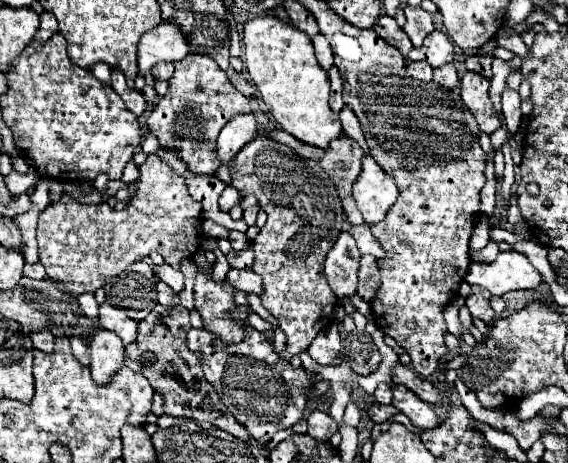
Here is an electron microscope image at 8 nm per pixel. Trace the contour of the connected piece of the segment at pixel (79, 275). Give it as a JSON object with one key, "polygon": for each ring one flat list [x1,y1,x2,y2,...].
{"polygon":[[149,154,147,160,139,166,139,180,137,180,137,192,131,196,127,206,123,210,113,210,111,206,99,204,99,206,87,206,73,200,69,194,63,194,63,198,55,204,49,204,41,214,37,222,37,242,39,242,39,262,45,266,47,276,65,292,71,294,83,294,83,292,95,292,97,288,105,286,105,282,125,270,125,264,137,262,149,252,159,252,165,262,173,268,181,268,181,260,187,256,193,256,201,244,203,236,203,222,201,222,201,204,195,202,185,186,185,180,175,174,171,166,159,160,157,154]]}

